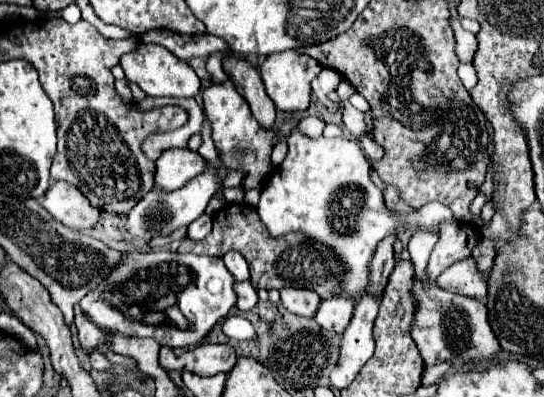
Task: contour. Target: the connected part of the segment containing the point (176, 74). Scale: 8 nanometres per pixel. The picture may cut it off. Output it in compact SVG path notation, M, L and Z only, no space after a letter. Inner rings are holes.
M140 44L136 50L124 54L120 58L120 66L130 82L136 82L148 96L176 96L176 98L192 98L200 92L200 78L196 72L188 66L188 62L182 62L180 58L172 56L162 46L154 44Z

